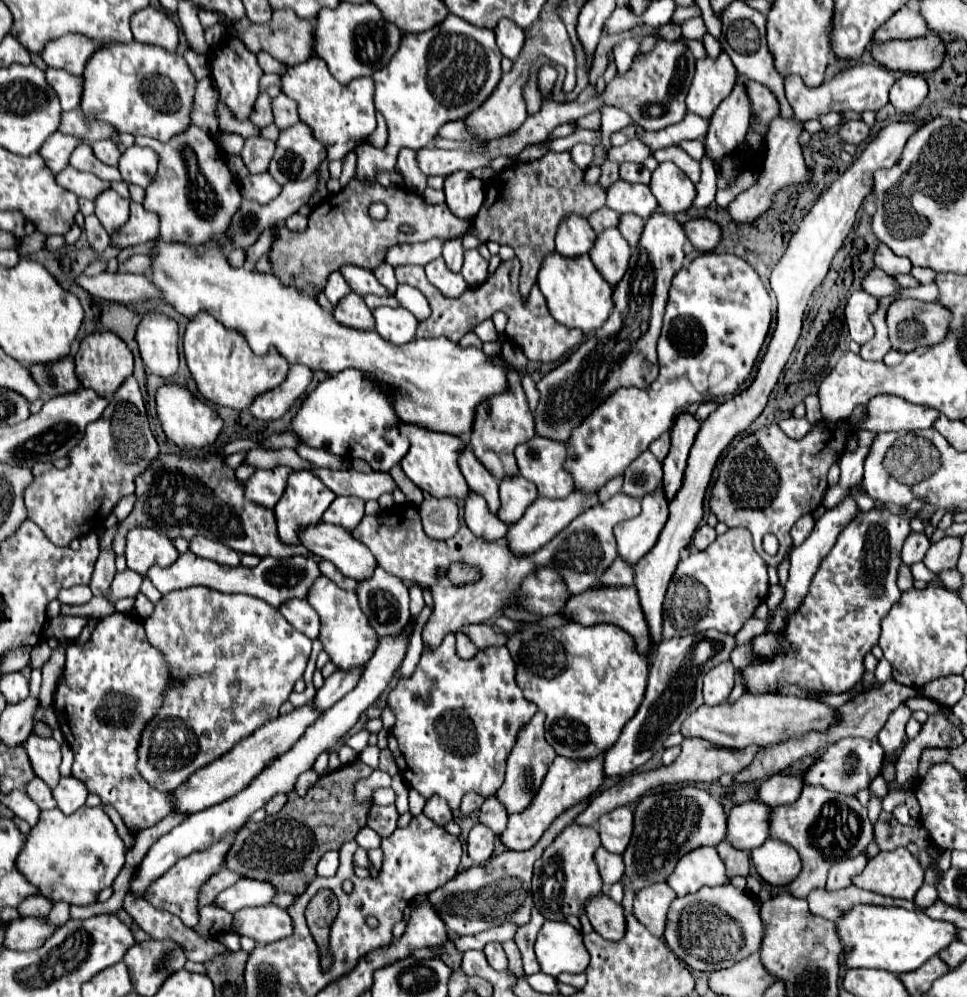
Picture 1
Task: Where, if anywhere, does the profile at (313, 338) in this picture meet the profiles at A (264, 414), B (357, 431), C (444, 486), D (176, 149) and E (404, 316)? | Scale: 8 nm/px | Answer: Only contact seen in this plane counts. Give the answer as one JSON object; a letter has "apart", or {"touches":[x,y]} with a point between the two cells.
{"A":{"touches":[302,364]},"B":{"touches":[378,381]},"C":{"touches":[433,429]},"D":{"touches":[175,242]},"E":{"touches":[393,343]}}

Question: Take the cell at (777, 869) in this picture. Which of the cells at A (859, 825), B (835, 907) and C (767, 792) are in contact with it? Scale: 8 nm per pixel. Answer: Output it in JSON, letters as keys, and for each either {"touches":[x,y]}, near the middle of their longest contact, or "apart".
{"A":{"touches":[797,854]},"B":"apart","C":"apart"}

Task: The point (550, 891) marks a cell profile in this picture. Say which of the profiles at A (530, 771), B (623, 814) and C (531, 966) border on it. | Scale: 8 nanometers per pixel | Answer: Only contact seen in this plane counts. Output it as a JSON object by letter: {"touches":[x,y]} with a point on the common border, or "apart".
{"A":"apart","B":{"touches":[599,836]},"C":{"touches":[540,913]}}

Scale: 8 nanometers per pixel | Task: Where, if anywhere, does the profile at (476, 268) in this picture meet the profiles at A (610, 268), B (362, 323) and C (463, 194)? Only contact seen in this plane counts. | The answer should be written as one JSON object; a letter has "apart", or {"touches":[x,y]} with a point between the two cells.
{"A":"apart","B":"apart","C":"apart"}

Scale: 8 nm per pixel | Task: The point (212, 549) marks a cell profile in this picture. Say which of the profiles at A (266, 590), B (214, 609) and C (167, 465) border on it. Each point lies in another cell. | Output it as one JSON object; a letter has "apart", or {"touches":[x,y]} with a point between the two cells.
{"A":{"touches":[212,559]},"B":"apart","C":{"touches":[216,541]}}

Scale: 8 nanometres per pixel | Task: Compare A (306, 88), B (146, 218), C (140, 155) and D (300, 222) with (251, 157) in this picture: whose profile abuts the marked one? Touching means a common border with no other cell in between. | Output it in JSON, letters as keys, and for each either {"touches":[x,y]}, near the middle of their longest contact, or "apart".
{"A":"apart","B":"apart","C":"apart","D":"apart"}

